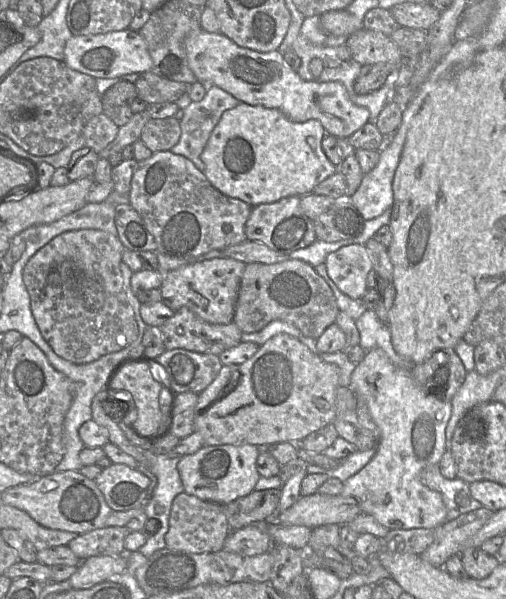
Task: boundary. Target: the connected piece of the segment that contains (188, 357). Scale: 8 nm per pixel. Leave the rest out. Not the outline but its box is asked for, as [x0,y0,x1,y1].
[156,348,223,394]

